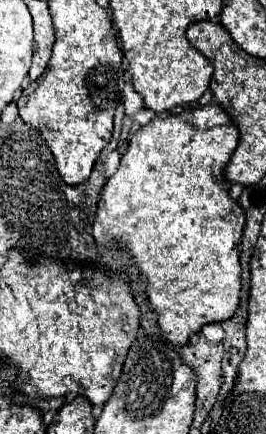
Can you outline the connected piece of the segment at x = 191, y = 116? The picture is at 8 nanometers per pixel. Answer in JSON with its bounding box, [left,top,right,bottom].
[93,103,245,345]

